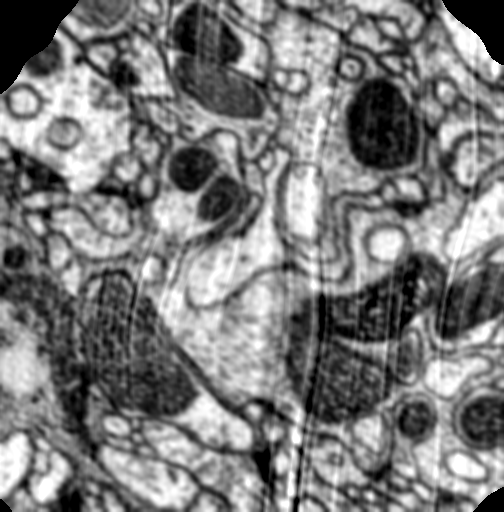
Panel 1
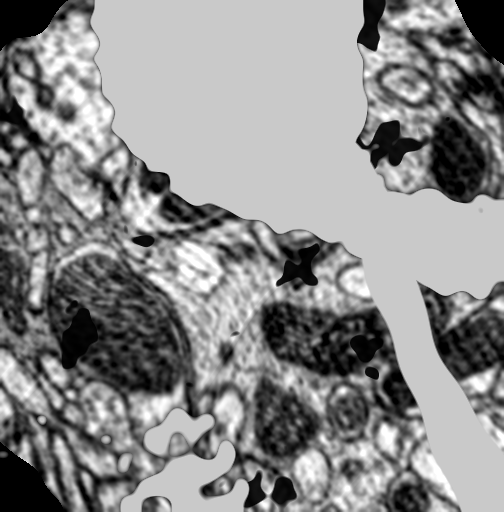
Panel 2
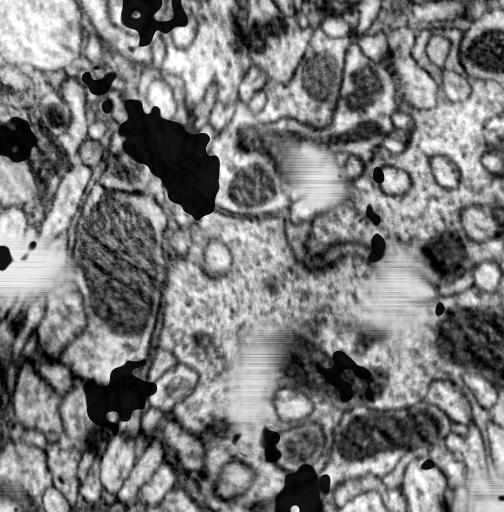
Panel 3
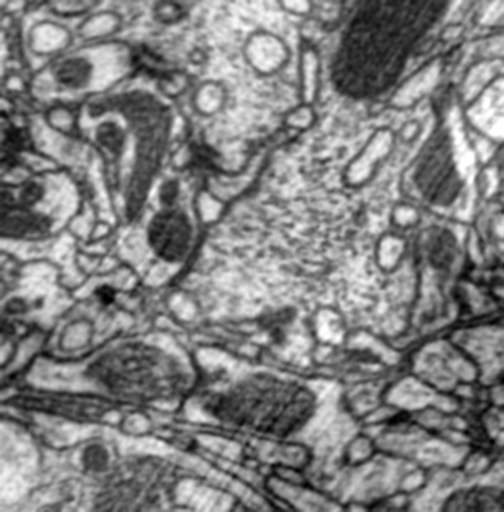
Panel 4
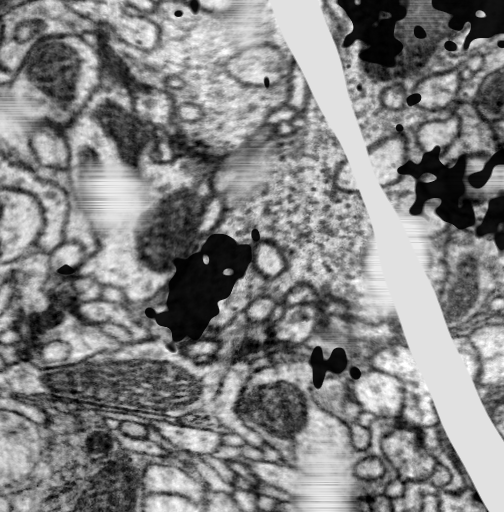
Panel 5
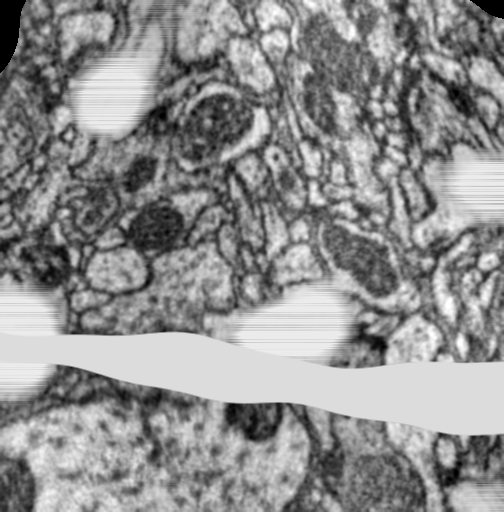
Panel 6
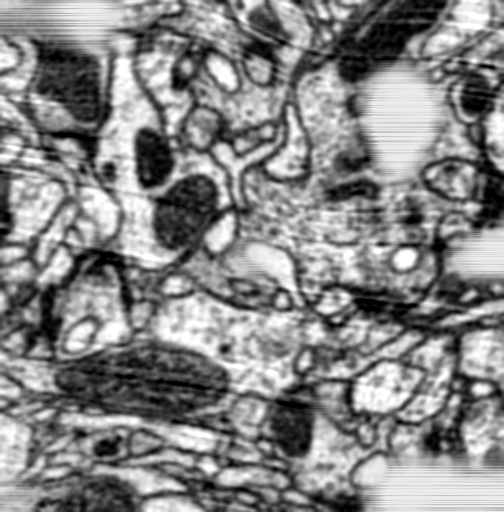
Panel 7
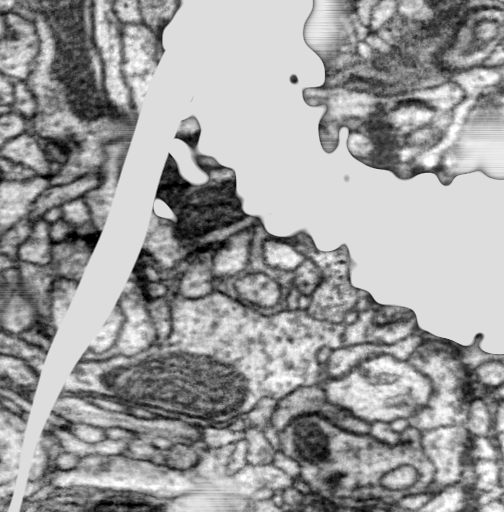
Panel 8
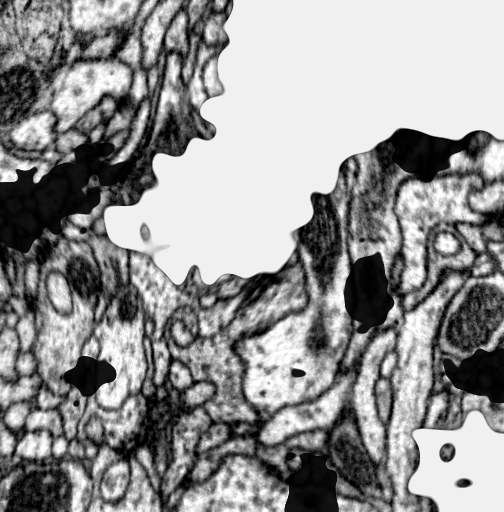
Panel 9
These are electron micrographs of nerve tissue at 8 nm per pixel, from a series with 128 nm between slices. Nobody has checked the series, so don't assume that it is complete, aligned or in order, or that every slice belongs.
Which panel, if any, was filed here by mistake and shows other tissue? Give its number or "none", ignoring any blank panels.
6

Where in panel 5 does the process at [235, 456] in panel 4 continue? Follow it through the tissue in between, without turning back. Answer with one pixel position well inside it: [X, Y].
[193, 439]

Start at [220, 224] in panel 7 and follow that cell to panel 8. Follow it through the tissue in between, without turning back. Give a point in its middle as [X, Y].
[231, 259]

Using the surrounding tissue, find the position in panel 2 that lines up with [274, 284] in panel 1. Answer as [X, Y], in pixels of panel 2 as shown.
[250, 285]

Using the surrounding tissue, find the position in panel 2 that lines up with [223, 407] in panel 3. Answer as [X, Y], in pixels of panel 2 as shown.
[272, 412]

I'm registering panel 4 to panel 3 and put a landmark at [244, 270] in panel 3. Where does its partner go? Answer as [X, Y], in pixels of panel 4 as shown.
[259, 275]

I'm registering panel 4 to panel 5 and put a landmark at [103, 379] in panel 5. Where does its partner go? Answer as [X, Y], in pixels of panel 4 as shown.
[114, 370]

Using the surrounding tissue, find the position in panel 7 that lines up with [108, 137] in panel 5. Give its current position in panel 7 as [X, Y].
[125, 126]

